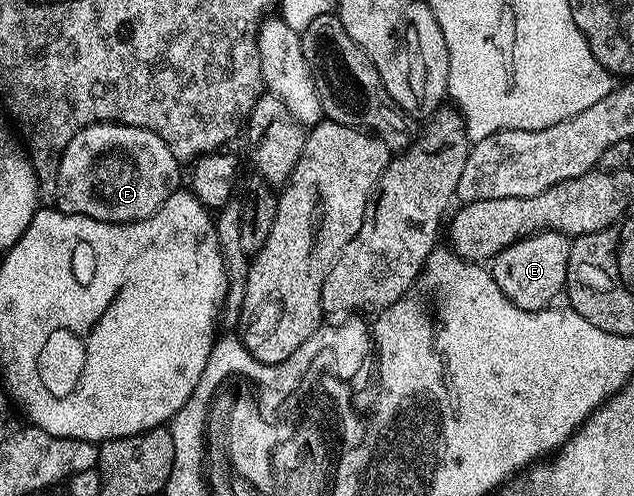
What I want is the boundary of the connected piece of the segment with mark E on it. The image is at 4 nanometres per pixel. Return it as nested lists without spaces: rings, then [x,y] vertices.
[[[537,231],[534,235],[523,235],[494,256],[492,274],[496,285],[500,285],[502,292],[520,309],[543,311],[557,300],[554,299],[557,295],[563,294],[570,244],[571,240],[558,231]]]

